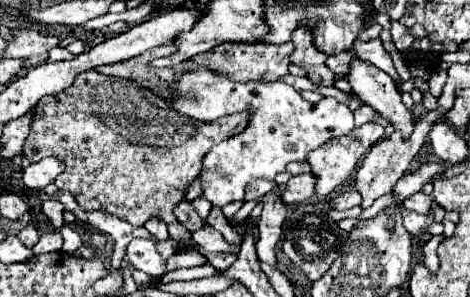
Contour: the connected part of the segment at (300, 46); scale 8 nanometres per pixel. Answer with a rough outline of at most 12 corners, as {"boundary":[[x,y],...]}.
{"boundary":[[306,26],[292,32],[290,62],[304,68],[318,86],[334,86],[336,76],[326,68]]}

